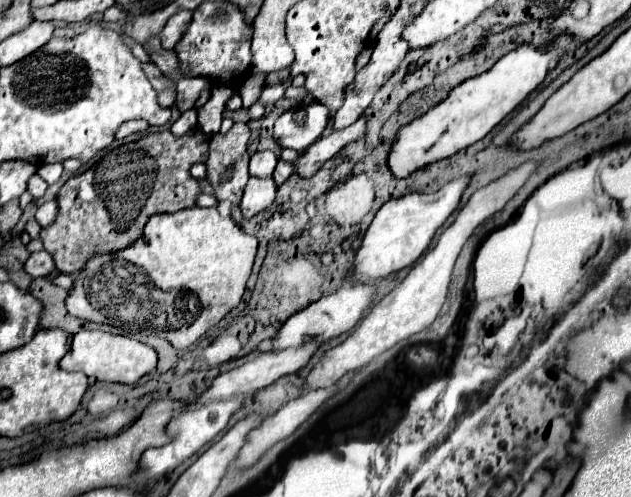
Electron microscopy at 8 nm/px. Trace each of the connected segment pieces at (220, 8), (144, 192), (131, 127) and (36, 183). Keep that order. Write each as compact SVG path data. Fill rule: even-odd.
M227 1L203 3L193 11L193 23L175 47L181 69L189 71L193 77L209 77L213 83L227 83L241 87L249 77L251 69L251 33L253 29L245 25L243 13Z
M191 129L189 133L175 137L171 131L151 133L147 137L141 137L139 141L121 145L113 151L109 151L99 163L89 167L85 173L71 177L61 189L59 189L59 215L57 221L51 227L45 227L41 231L41 241L45 243L45 249L55 259L57 271L65 275L77 275L85 269L85 263L103 253L117 253L119 249L129 247L135 243L147 219L155 213L175 213L181 209L189 209L197 205L197 197L201 195L199 181L191 177L189 169L195 163L205 163L209 153L209 141L211 137L203 133L201 129Z
M127 121L123 127L119 127L117 139L123 139L123 137L133 135L133 133L143 133L143 131L147 131L147 127L149 127L147 121Z
M33 175L33 177L29 179L29 183L27 183L27 191L33 195L33 199L43 197L45 189L47 189L47 183L45 183L39 175Z

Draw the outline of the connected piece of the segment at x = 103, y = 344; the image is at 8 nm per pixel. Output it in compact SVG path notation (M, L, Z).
M79 331L73 337L69 353L59 361L59 367L63 371L81 371L89 379L97 383L123 383L133 385L143 375L153 371L157 365L157 351L141 341L129 339L125 335L115 335L107 331Z

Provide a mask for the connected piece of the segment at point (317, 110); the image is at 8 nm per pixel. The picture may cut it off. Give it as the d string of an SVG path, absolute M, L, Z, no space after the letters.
M317 101L299 103L287 109L275 121L275 141L285 149L305 153L325 131L329 123L329 109Z

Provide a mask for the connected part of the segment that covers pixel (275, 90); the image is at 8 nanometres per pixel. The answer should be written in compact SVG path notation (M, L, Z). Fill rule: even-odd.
M285 81L285 83L281 83L281 85L273 85L273 87L265 87L265 89L261 91L259 103L261 103L265 109L273 107L273 105L277 103L277 99L283 97L283 89L285 89L289 83L291 83L291 81Z

